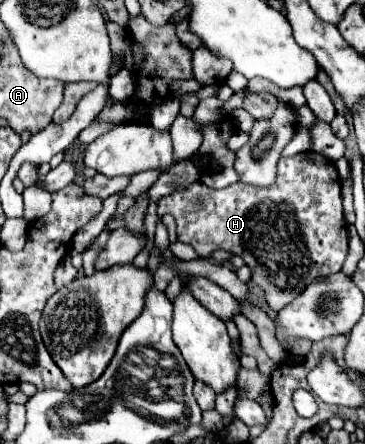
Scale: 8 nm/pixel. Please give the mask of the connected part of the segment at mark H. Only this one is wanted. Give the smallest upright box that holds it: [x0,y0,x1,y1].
[158,151,348,311]

